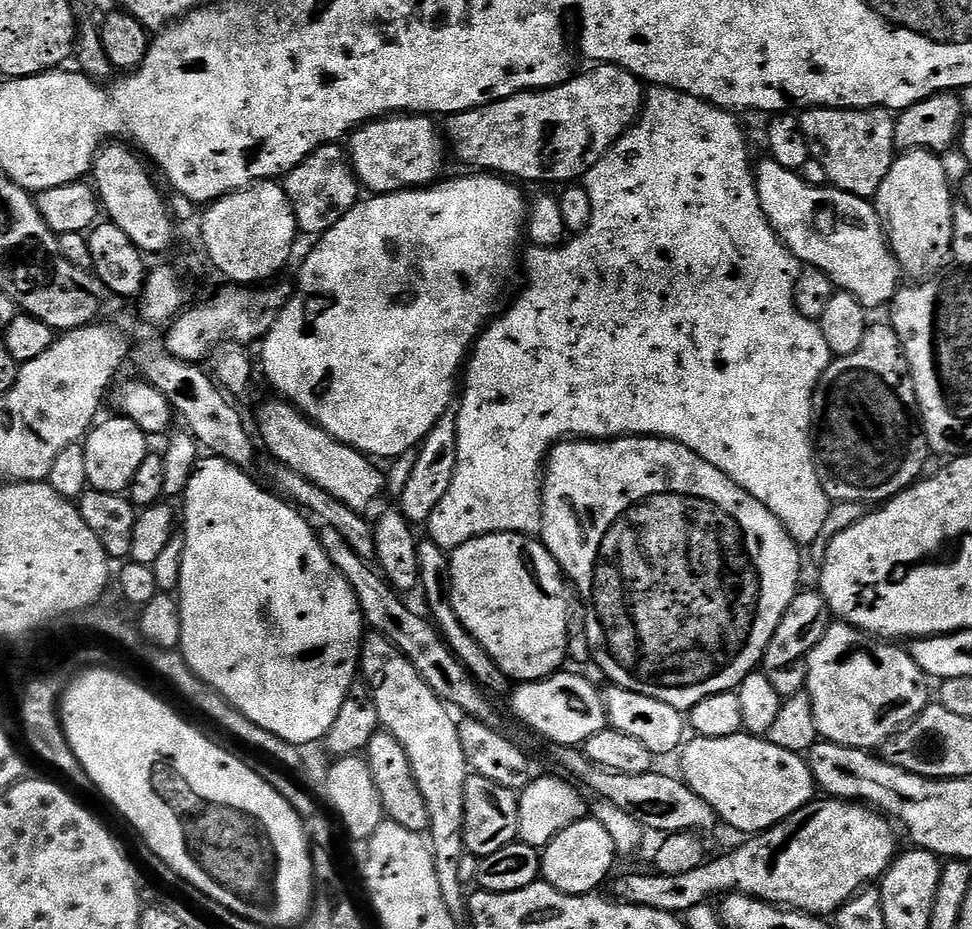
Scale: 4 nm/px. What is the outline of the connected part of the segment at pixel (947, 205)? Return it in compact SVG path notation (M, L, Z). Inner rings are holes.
M927 150L897 155L896 161L890 166L890 174L886 174L874 197L876 213L880 215L880 224L900 264L900 271L907 279L909 276L912 282L923 282L941 275L949 267L952 258L954 184L948 181L948 168L940 160L943 159L937 153Z

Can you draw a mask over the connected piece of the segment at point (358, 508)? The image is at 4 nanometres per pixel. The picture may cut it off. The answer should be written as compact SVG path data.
M275 398L276 400L272 400L269 404L264 404L260 408L260 436L259 439L262 441L264 439L264 444L268 447L268 452L273 456L275 463L277 465L284 465L288 467L292 471L296 471L298 474L302 476L304 479L308 479L313 483L314 486L318 486L319 490L324 490L326 494L330 494L331 498L337 499L338 502L343 504L343 506L348 506L350 510L361 513L368 514L368 511L371 510L372 507L375 506L376 503L380 500L380 495L384 492L384 476L379 472L378 469L375 468L373 461L369 459L369 457L365 456L363 452L357 452L356 449L351 448L348 444L343 444L340 440L335 440L329 432L326 430L322 430L318 427L317 424L313 424L311 420L308 419L304 413L300 412L293 404L289 404L285 402L283 399Z

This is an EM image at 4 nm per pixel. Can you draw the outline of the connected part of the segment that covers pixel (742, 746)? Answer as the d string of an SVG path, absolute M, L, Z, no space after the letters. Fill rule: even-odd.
M737 734L726 738L692 738L683 745L680 756L680 772L685 784L702 802L711 806L721 821L724 820L736 832L759 834L769 832L776 824L781 824L798 810L817 799L816 780L807 759L801 753L782 750L782 746L774 746L767 738Z

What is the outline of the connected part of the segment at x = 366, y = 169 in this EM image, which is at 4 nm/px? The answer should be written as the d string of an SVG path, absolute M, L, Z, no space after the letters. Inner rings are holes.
M393 114L360 125L346 144L356 179L372 194L402 192L437 183L444 168L446 136L436 129L436 124L427 114Z

